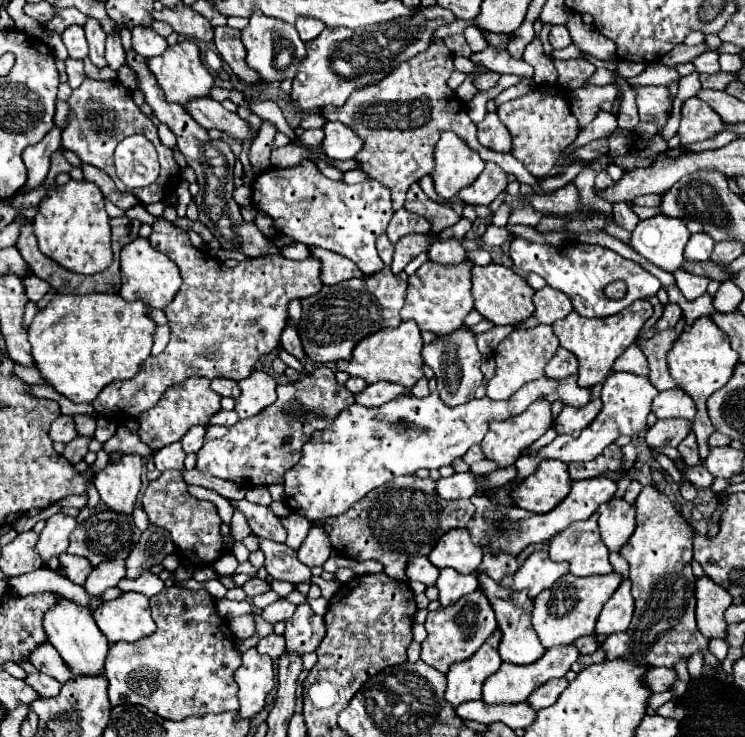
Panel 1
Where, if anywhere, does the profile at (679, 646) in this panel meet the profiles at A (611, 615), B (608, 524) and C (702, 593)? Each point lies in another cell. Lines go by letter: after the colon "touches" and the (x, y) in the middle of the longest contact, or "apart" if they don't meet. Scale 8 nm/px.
A: touches (633, 609)
B: touches (633, 531)
C: touches (695, 613)

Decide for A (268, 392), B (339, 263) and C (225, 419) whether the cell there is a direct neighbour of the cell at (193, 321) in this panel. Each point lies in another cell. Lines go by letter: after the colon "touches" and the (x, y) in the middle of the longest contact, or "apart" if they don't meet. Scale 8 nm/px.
A: touches (247, 375)
B: touches (319, 269)
C: apart

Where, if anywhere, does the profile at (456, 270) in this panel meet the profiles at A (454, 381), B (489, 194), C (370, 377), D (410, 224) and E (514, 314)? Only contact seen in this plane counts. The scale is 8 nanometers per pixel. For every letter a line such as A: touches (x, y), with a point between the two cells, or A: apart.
A: touches (451, 333)
B: apart
C: touches (415, 322)
D: apart
E: touches (471, 288)

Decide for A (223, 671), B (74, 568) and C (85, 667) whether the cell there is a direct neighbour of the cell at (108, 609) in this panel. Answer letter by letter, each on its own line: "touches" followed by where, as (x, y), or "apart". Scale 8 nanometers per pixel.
A: touches (147, 635)
B: apart
C: touches (100, 629)

